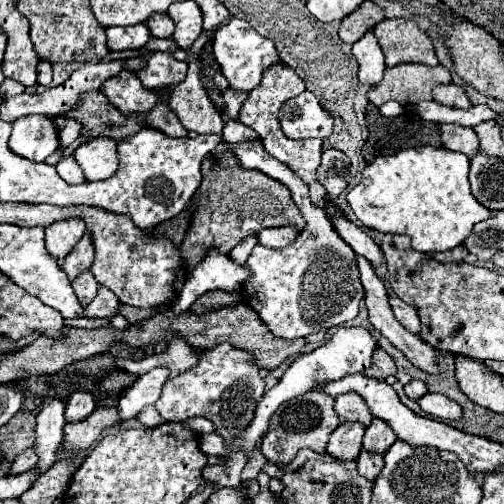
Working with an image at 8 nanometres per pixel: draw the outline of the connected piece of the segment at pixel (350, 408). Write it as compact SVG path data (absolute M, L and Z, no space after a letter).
M353 391L349 393L343 393L343 395L337 395L335 397L335 413L345 419L345 421L359 421L363 423L365 427L371 423L373 415L367 407L367 403Z

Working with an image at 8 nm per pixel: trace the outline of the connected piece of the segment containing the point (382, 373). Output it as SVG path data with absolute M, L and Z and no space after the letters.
M377 349L375 355L373 355L373 365L365 371L367 377L373 377L377 381L385 381L389 375L395 375L397 373L397 367L395 367L395 361L391 355L387 355L385 351Z

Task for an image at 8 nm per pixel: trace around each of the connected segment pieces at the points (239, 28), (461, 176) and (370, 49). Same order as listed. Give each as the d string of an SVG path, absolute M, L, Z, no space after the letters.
M235 17L227 25L217 29L213 43L215 43L215 59L217 59L223 75L227 77L229 85L233 89L245 91L245 93L255 89L259 85L259 81L261 81L263 69L269 67L271 63L277 63L277 59L279 59L273 41L257 35L255 29L247 21L235 19Z
M417 147L417 149L403 149L395 155L377 157L363 169L363 181L347 193L347 203L355 211L357 219L381 233L403 233L411 237L411 245L415 251L421 253L435 253L435 251L449 251L465 241L471 233L473 225L491 217L489 209L485 209L477 199L471 195L469 189L469 159L463 153L449 151L445 147Z
M369 31L365 33L355 45L353 45L353 57L359 61L359 83L363 85L377 85L383 79L385 61L383 51L375 39L375 35Z

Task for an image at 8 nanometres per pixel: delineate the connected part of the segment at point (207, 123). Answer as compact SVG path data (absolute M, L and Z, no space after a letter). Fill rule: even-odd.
M197 57L189 59L187 79L179 85L173 85L167 93L169 109L179 117L187 131L221 133L221 113L209 101L209 95L201 83L201 61Z

